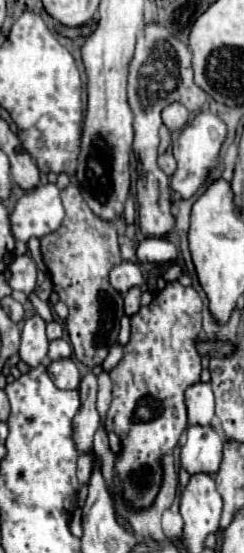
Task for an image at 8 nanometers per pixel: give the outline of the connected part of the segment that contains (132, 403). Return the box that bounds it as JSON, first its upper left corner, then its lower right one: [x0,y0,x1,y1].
[107,280,203,510]

